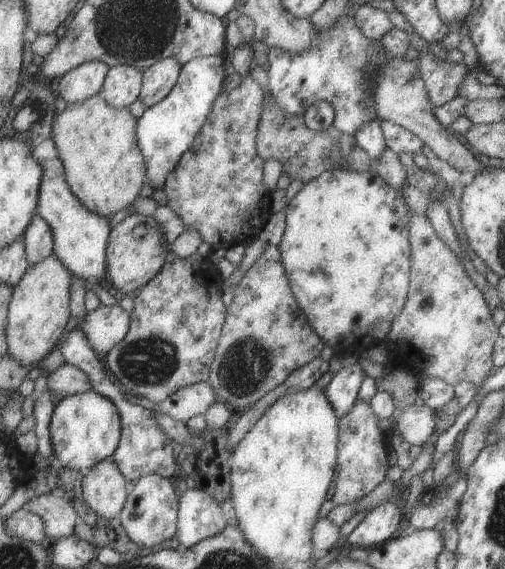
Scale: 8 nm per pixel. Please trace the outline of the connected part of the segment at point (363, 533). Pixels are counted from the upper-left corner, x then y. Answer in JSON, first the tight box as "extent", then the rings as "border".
{"extent":[346,503,402,548],"border":[[[382,503],[366,513],[347,536],[346,544],[352,548],[374,548],[393,537],[401,521],[402,506],[399,503]]]}

